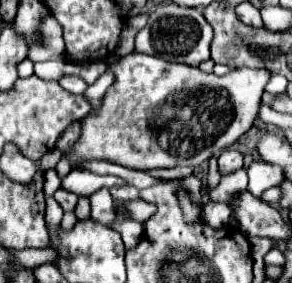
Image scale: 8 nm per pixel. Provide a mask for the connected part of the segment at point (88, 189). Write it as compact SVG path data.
M72 168L68 172L68 176L62 178L62 186L78 196L90 196L94 190L98 190L102 186L110 188L114 184L126 184L126 180L122 180L118 176L100 176L88 168Z

